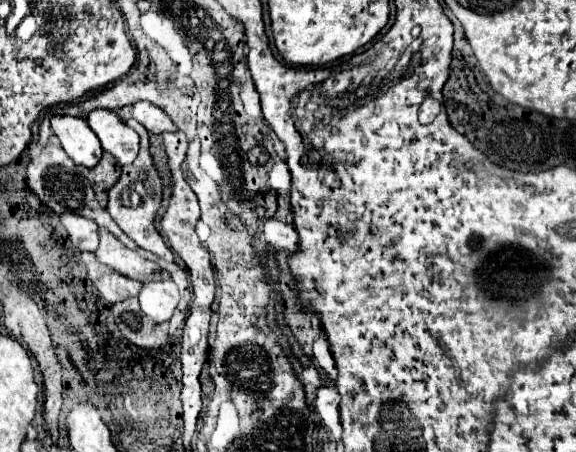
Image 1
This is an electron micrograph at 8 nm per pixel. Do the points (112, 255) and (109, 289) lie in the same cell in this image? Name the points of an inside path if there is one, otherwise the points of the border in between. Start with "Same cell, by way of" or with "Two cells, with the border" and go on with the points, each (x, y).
Two cells, with the border (95, 252), (97, 258), (103, 264), (111, 266), (111, 268), (124, 274), (126, 277), (141, 281), (143, 284)

